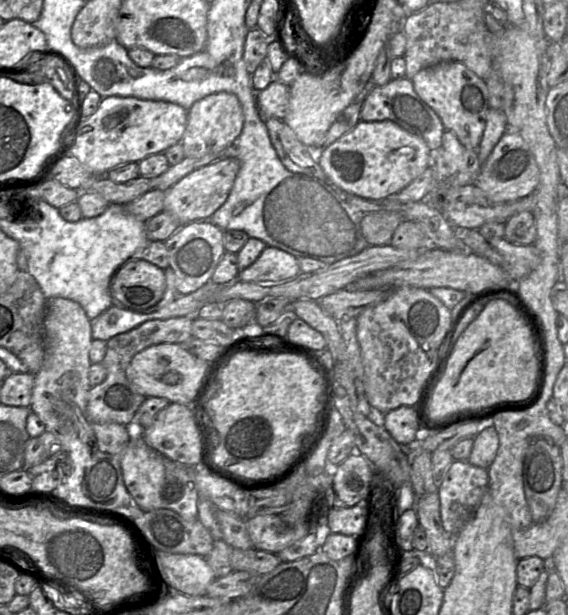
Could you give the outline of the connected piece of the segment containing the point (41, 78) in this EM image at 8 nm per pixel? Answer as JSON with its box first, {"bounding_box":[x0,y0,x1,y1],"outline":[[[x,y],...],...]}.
{"bounding_box":[16,57,73,100],"outline":[[[56,57],[42,58],[38,62],[37,68],[24,74],[18,74],[16,79],[22,84],[50,84],[54,89],[62,90],[63,98],[68,100],[73,98],[73,78],[67,66]]]}

